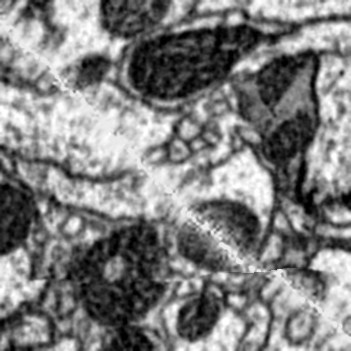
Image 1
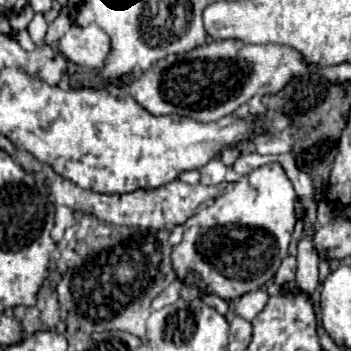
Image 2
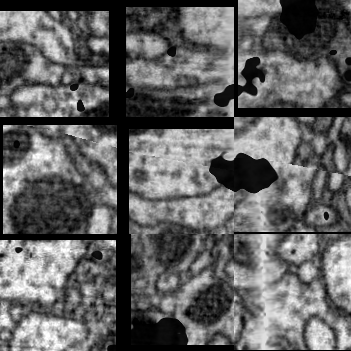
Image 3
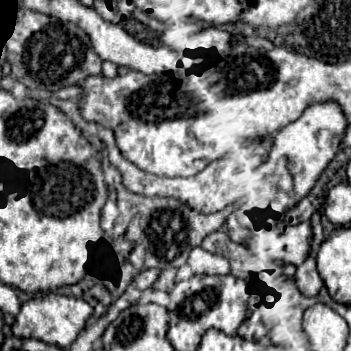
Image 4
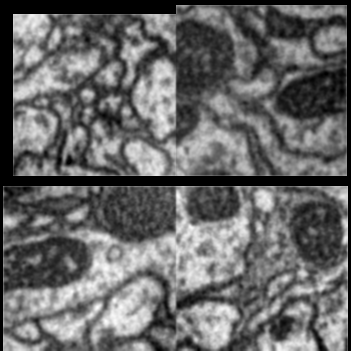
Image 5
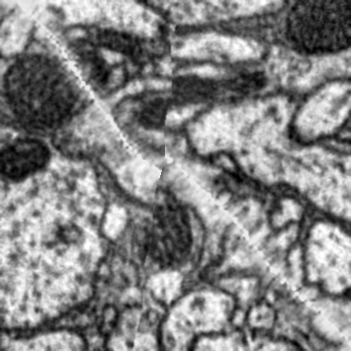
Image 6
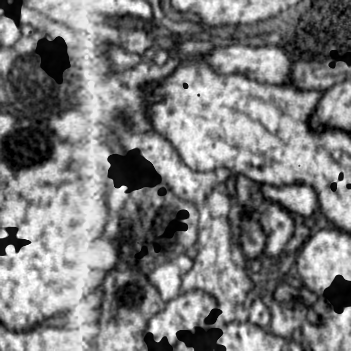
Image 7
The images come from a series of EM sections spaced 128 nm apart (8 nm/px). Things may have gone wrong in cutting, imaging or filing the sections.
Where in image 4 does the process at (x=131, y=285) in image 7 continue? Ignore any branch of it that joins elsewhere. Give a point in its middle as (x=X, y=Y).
(x=138, y=339)

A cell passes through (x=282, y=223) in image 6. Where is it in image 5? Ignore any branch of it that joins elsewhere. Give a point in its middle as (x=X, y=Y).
(x=135, y=46)

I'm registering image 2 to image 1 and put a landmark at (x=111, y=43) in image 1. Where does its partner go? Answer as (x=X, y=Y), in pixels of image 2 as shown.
(x=136, y=59)

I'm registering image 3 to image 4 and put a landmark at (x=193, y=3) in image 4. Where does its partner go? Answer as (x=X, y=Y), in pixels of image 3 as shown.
(x=175, y=26)

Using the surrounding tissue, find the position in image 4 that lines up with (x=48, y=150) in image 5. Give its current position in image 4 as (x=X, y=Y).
(x=234, y=325)

